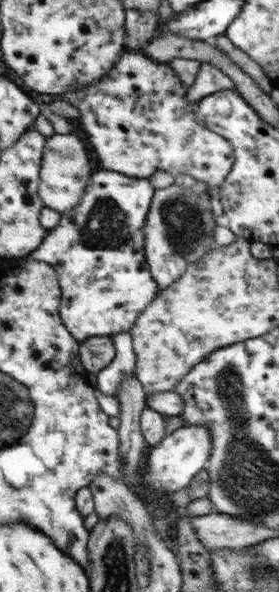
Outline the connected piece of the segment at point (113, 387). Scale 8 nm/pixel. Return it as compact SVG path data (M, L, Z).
M123 331L111 337L116 350L115 358L109 366L95 374L92 383L103 394L116 397L116 392L121 388L121 382L135 375L136 354L133 350L130 331Z

